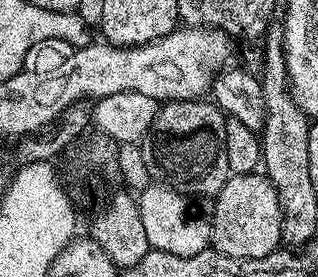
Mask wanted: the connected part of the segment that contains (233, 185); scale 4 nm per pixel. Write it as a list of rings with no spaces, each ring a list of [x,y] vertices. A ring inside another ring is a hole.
[[[253,173],[251,175],[234,175],[229,174],[226,185],[222,185],[222,189],[214,197],[214,203],[216,203],[216,208],[210,211],[210,218],[212,220],[212,241],[211,246],[215,250],[226,253],[230,257],[238,257],[239,259],[263,259],[267,260],[269,258],[268,254],[275,249],[276,246],[281,246],[282,236],[284,233],[284,208],[280,205],[280,198],[276,192],[276,186],[272,183],[271,179],[267,174],[264,173]]]

